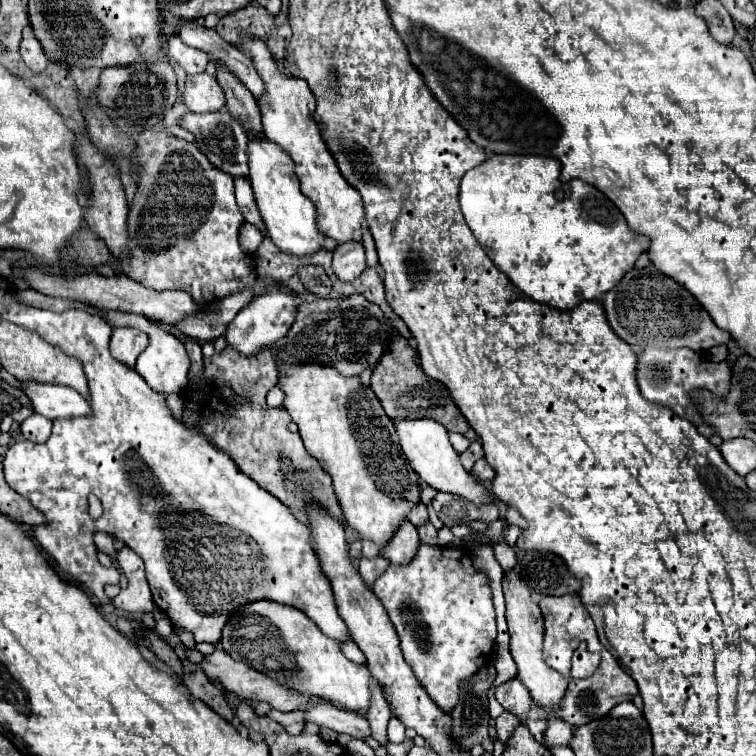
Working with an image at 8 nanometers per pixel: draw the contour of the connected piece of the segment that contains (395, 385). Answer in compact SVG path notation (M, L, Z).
M400 334L392 336L392 344L384 352L384 356L378 360L378 364L372 372L372 390L378 396L378 400L390 420L432 418L432 420L440 422L448 432L458 432L458 434L466 436L468 440L478 438L478 434L472 430L468 420L462 416L462 412L454 404L448 388L424 374L424 370L420 368L420 356L418 356L416 348L408 346L406 338L402 338Z

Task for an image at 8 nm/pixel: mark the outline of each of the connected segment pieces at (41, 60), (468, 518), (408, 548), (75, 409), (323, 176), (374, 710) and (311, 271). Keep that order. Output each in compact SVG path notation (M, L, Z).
M34 36L22 40L22 44L20 44L20 54L22 54L26 66L28 66L32 72L42 72L42 70L48 66L48 58L46 58L40 42L38 42Z
M442 492L436 494L436 498L432 500L432 506L434 506L438 518L448 528L452 528L456 524L468 524L474 520L482 520L482 522L490 524L500 518L496 506L476 506L460 496L442 494Z
M404 520L396 528L396 532L388 540L388 544L384 544L382 556L388 558L392 564L406 564L416 554L418 542L420 542L420 538L418 538L416 526L412 522L408 522L408 520Z
M22 382L22 392L30 398L32 408L50 420L86 416L92 412L88 400L74 388L42 382Z
M248 38L244 40L240 50L252 58L254 68L260 72L262 80L266 82L266 94L260 98L264 134L268 140L280 144L296 162L296 174L300 178L302 192L316 206L316 214L318 214L316 224L320 232L332 238L336 244L360 242L364 224L366 224L362 200L360 200L360 194L344 180L344 176L336 166L336 160L330 156L330 150L314 120L316 98L310 92L308 84L304 80L298 80L280 72L270 50L262 40Z
M370 680L370 692L372 692L372 698L370 698L370 714L368 714L368 722L370 722L370 728L372 728L372 736L374 740L378 740L382 746L388 744L388 736L386 736L386 726L388 726L388 720L390 720L390 708L388 708L388 702L384 700L384 694L378 686L376 680Z
M302 266L298 270L298 278L304 284L306 292L314 294L314 296L328 296L332 290L332 282L328 278L328 274L324 272L324 268L320 266Z

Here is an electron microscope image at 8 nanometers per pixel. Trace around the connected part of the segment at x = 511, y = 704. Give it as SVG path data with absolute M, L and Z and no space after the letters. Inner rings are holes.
M514 678L502 686L496 688L496 700L510 712L516 712L516 716L522 718L522 722L528 716L530 710L530 692L524 688L524 684Z

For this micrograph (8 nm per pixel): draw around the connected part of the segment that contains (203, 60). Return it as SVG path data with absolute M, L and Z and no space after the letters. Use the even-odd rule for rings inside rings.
M172 36L168 38L168 58L178 64L186 74L198 74L198 72L204 72L206 64L208 64L208 54L198 50L198 48L192 48L192 46L186 46L178 36Z

